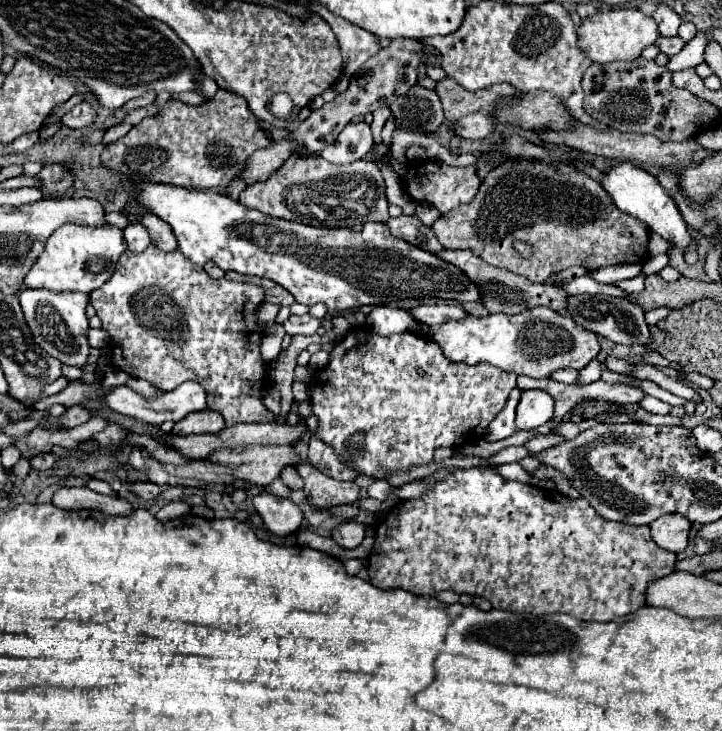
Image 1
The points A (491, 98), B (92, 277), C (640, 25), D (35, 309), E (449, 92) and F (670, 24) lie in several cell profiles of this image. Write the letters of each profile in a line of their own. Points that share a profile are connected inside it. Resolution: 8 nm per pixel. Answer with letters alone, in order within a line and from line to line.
A E
B
C
D
F

